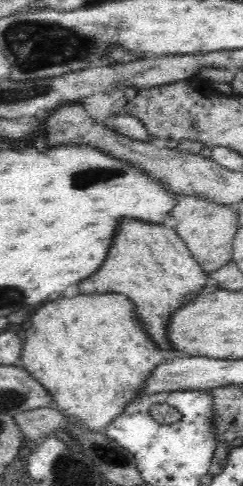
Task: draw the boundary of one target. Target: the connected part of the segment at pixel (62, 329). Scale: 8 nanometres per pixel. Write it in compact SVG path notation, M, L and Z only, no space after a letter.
M91 293L91 295L75 295L75 297L61 297L57 301L45 303L31 315L31 327L25 331L25 340L21 351L21 363L36 381L39 381L52 395L55 401L55 409L63 411L68 417L69 423L73 427L84 427L89 430L100 430L104 428L117 414L122 412L126 405L133 399L140 396L141 386L145 383L146 377L152 372L152 369L165 362L163 351L156 345L156 341L150 337L148 331L145 331L144 321L135 313L137 307L135 303L121 295L121 293Z

